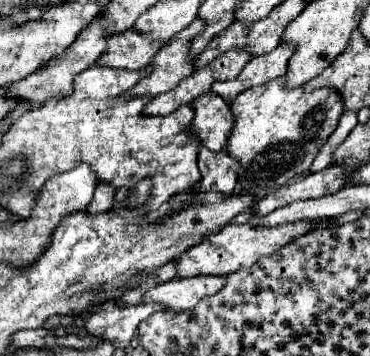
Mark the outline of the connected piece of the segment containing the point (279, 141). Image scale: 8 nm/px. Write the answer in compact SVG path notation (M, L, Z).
M286 76L248 88L246 92L238 94L238 98L232 102L232 114L234 114L236 124L230 132L226 150L230 150L230 154L240 160L238 182L240 182L242 192L250 192L256 198L262 198L266 194L262 190L284 186L290 178L306 172L312 160L322 150L322 146L326 144L328 136L336 130L342 112L344 112L342 96L334 88L320 88L320 90L310 90L310 92L306 92L304 86L286 88Z

